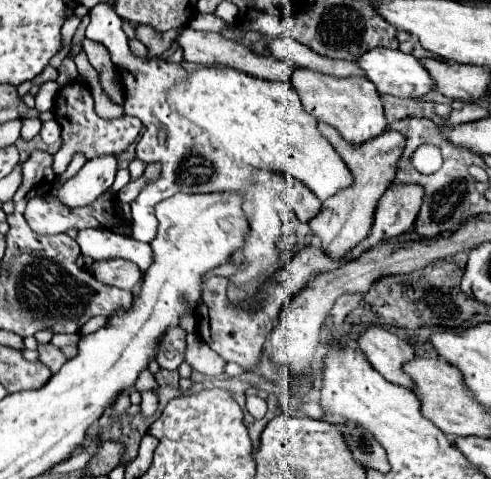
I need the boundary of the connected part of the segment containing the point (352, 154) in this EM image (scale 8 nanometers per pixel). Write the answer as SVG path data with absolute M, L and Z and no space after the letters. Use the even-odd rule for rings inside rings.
M319 122L319 130L331 142L331 146L337 150L337 154L343 158L343 162L349 166L349 170L353 174L353 184L347 186L345 190L339 190L337 194L333 194L333 198L327 198L321 204L317 218L309 220L309 226L313 230L317 244L327 254L339 258L367 236L367 232L373 224L373 212L375 212L377 200L381 198L381 194L385 192L389 182L395 178L397 160L405 148L405 138L401 132L385 130L377 138L362 145L353 145L351 142L345 142L345 138L341 138L339 130L333 130L333 126L329 126L329 124Z

